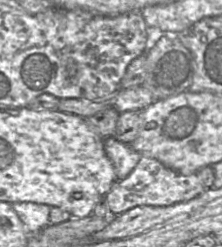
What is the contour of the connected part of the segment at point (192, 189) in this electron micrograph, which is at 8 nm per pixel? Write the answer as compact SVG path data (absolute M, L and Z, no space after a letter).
M142 155L126 178L116 180L103 201L111 213L118 215L137 206L167 206L187 201L200 195L205 189L197 172L182 174L154 157Z

